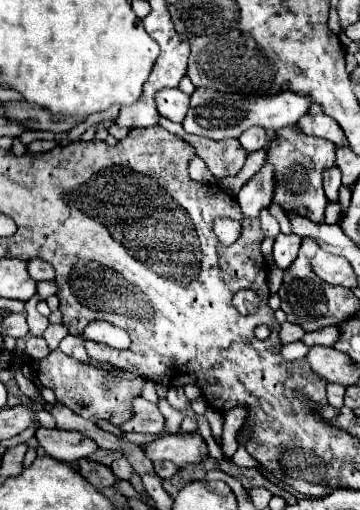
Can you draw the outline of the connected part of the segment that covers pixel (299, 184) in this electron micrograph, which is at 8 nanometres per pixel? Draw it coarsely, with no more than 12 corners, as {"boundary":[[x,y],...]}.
{"boundary":[[284,127],[268,149],[272,203],[322,225],[336,145]]}

